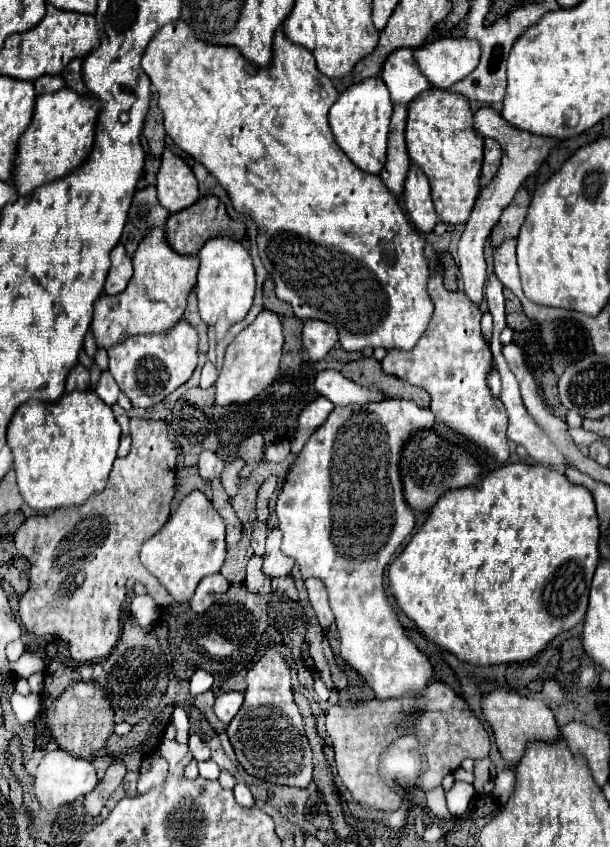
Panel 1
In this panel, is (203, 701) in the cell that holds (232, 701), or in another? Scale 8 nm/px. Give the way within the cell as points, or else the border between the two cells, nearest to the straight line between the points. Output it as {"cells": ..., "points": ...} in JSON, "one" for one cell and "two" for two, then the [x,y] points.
{"cells":"two","points":[[216,696],[213,710],[214,713],[217,715],[217,718],[226,727]]}

